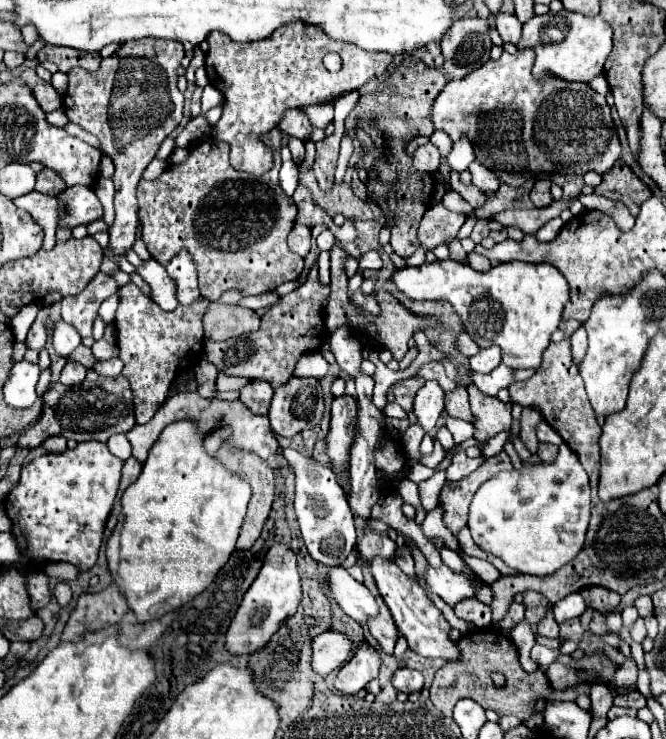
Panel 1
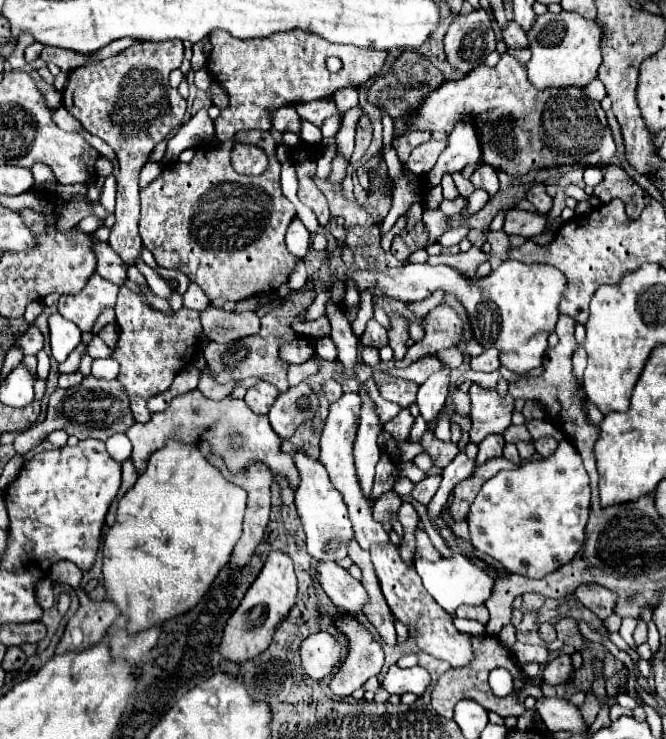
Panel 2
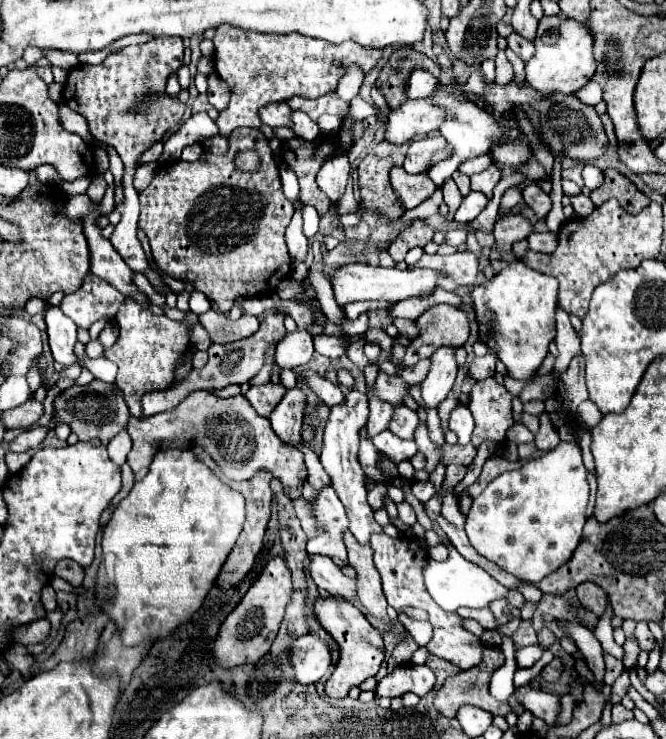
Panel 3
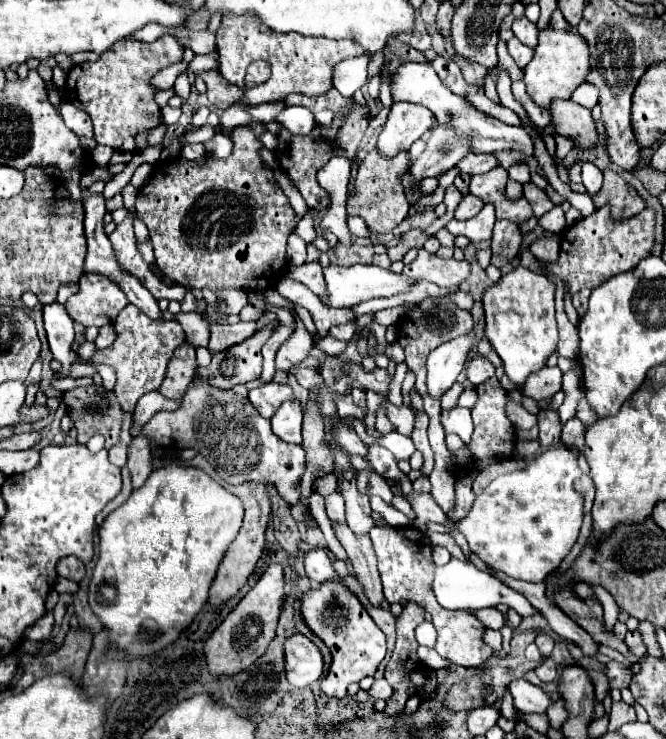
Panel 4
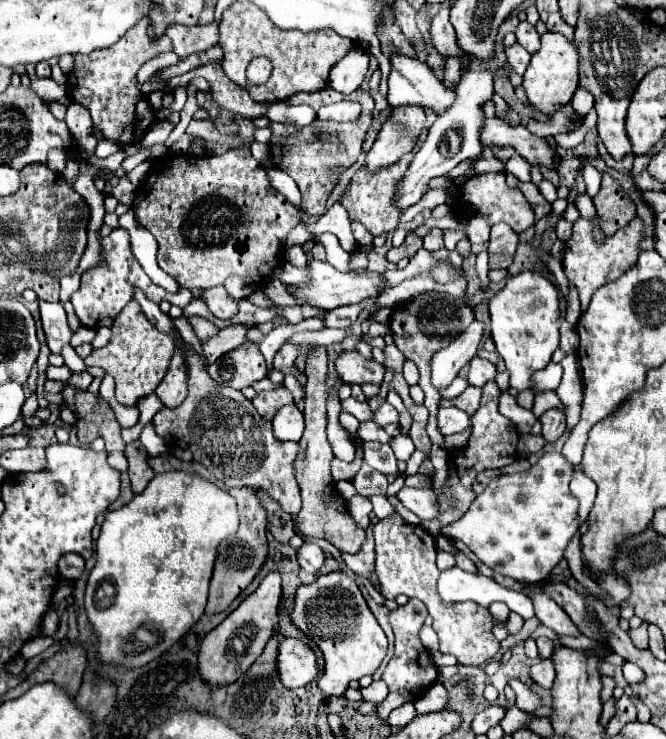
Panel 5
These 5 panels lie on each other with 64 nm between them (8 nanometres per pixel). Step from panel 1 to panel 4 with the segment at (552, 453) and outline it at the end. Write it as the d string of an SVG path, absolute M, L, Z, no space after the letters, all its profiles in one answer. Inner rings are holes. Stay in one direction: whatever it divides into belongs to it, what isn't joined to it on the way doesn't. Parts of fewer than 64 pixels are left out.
M540 410L538 412L538 428L540 428L540 442L542 446L550 446L560 440L562 422L556 410Z

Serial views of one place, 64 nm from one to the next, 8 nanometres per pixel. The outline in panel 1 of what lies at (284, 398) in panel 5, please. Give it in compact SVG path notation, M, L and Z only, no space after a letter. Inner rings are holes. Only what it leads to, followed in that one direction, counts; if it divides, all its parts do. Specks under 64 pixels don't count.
M256 380L240 390L240 400L254 412L254 414L266 414L270 400L274 396L274 388L268 382Z

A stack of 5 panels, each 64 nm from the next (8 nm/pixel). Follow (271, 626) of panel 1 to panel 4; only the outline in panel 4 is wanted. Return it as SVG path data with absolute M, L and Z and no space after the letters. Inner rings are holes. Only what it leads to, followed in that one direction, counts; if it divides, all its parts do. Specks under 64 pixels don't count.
M270 564L256 586L240 600L240 604L226 616L226 620L208 636L204 644L204 658L212 676L236 676L252 666L268 648L276 634L280 618L280 602L284 598L284 572L280 564Z

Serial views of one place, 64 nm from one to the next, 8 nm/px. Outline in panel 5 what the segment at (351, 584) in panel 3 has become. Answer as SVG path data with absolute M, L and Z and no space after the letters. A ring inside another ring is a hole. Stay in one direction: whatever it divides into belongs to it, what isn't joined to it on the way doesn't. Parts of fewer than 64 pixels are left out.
M304 542L298 550L296 550L296 558L300 568L304 568L310 574L316 574L316 570L322 566L324 562L324 552L314 544L314 542Z

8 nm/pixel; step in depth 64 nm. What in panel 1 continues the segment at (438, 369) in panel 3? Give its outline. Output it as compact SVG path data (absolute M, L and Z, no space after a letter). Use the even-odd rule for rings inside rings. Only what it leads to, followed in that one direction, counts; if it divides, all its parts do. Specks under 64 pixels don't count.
M430 380L418 390L416 400L414 400L414 412L426 432L436 428L436 424L444 412L444 390L438 382Z

